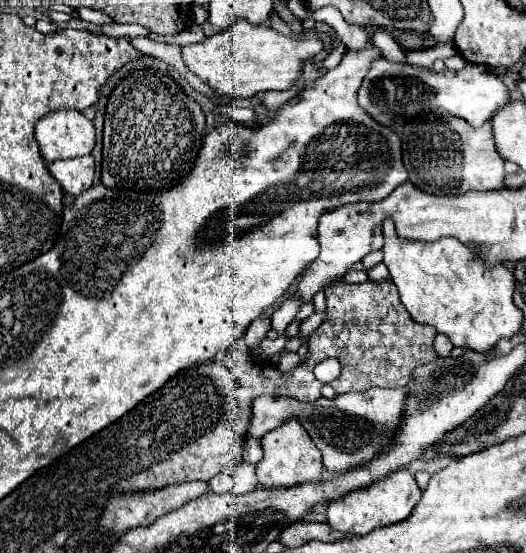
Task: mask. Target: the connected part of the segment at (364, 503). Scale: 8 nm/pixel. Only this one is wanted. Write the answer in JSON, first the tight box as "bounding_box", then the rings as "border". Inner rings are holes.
{"bounding_box":[326,469,422,535],"border":[[[400,469],[400,471],[394,471],[394,473],[386,475],[380,481],[374,481],[368,487],[354,489],[352,493],[342,495],[340,499],[334,499],[326,509],[328,523],[332,525],[332,529],[342,531],[342,533],[366,535],[376,527],[392,525],[392,523],[398,523],[398,521],[406,519],[412,513],[414,505],[418,503],[420,495],[422,495],[422,491],[416,485],[414,475],[406,469]]]}

